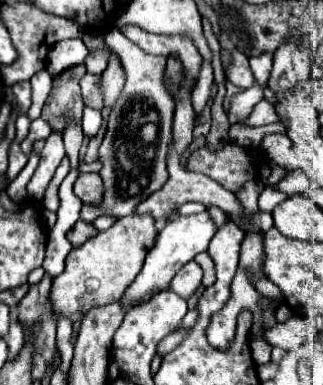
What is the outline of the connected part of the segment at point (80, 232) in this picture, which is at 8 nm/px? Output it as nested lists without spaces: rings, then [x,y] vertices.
[[[77,220],[75,226],[67,232],[67,240],[69,240],[73,246],[81,246],[85,240],[93,238],[95,234],[97,234],[97,230],[95,230],[91,224],[87,224],[87,222],[83,222],[83,220]]]

